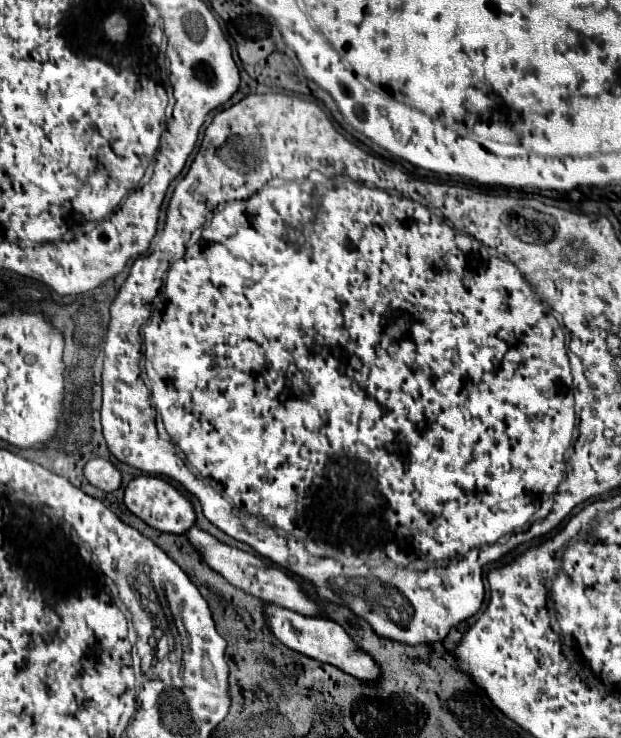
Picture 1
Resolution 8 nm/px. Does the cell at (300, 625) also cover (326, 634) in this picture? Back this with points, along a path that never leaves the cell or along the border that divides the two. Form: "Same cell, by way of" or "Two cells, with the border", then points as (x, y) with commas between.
Same cell, by way of (314, 623)

